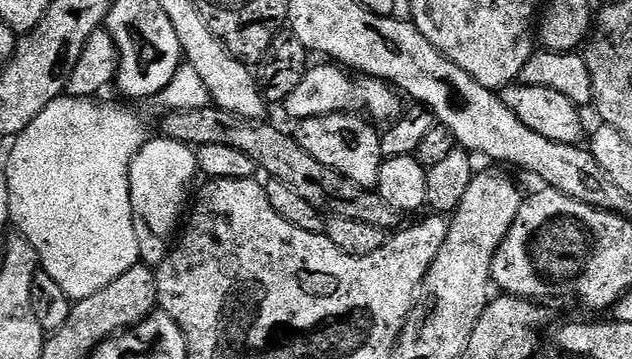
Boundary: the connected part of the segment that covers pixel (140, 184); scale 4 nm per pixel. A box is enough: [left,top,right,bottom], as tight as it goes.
[130,138,200,265]

